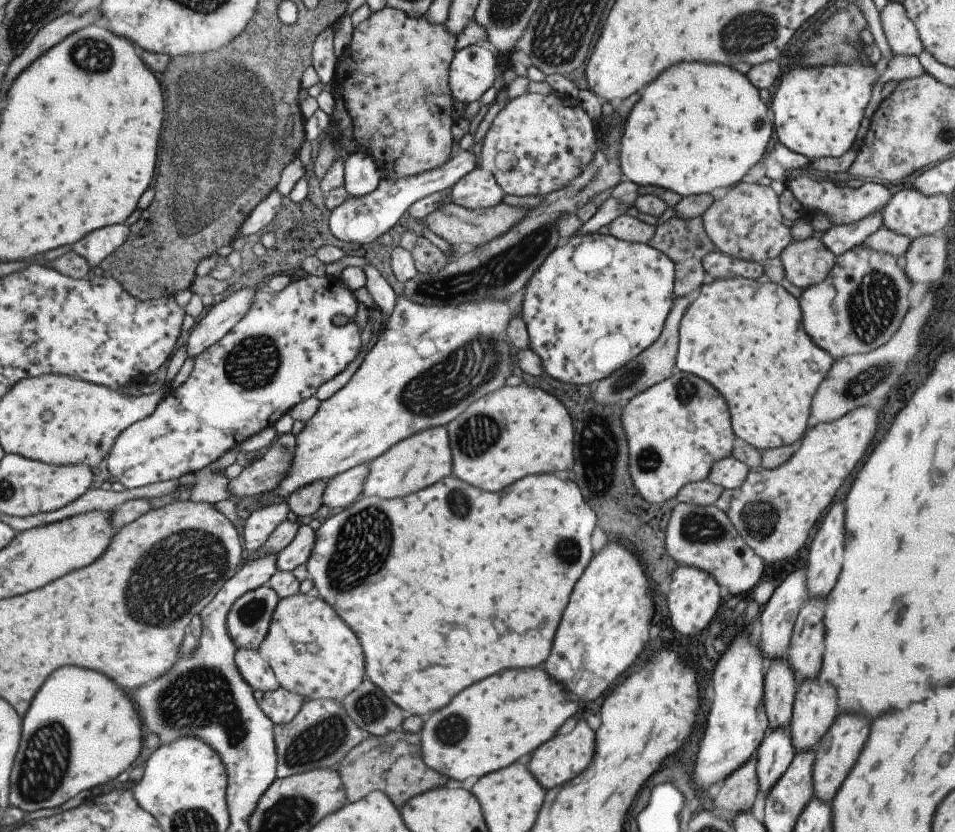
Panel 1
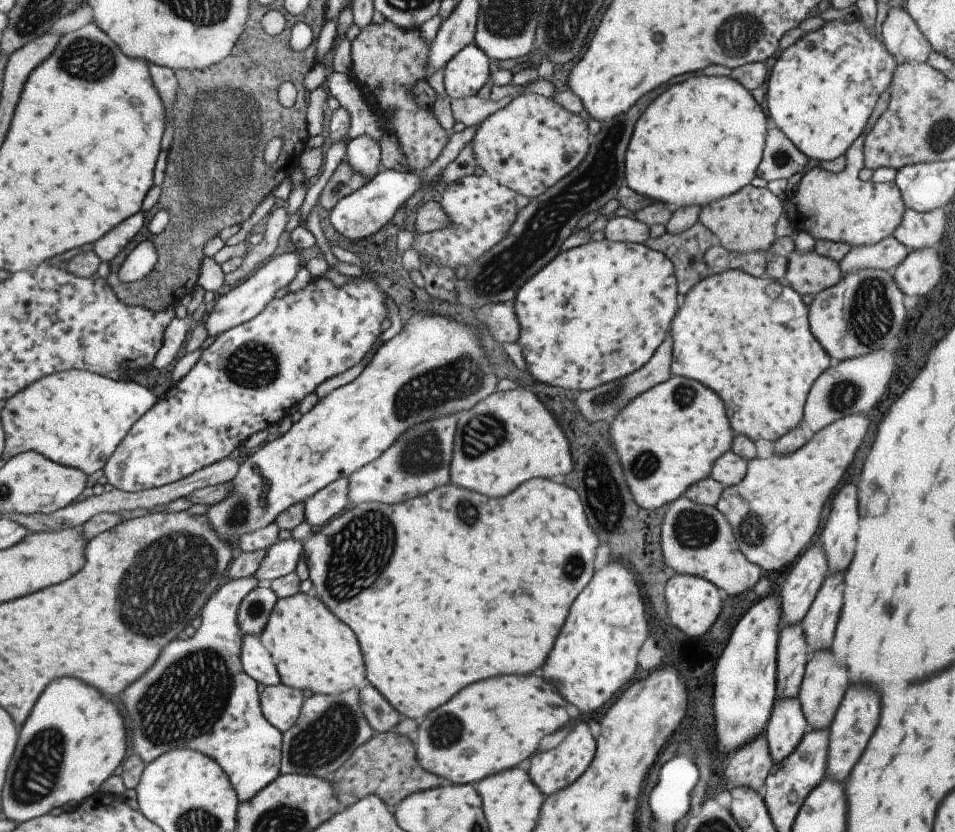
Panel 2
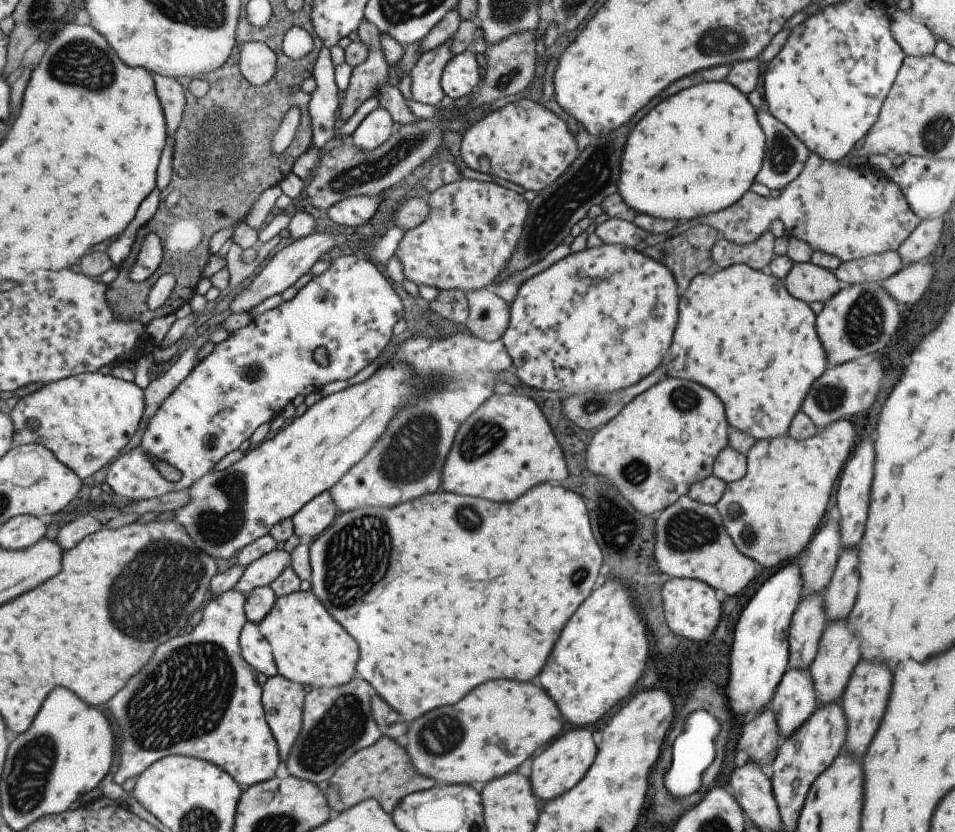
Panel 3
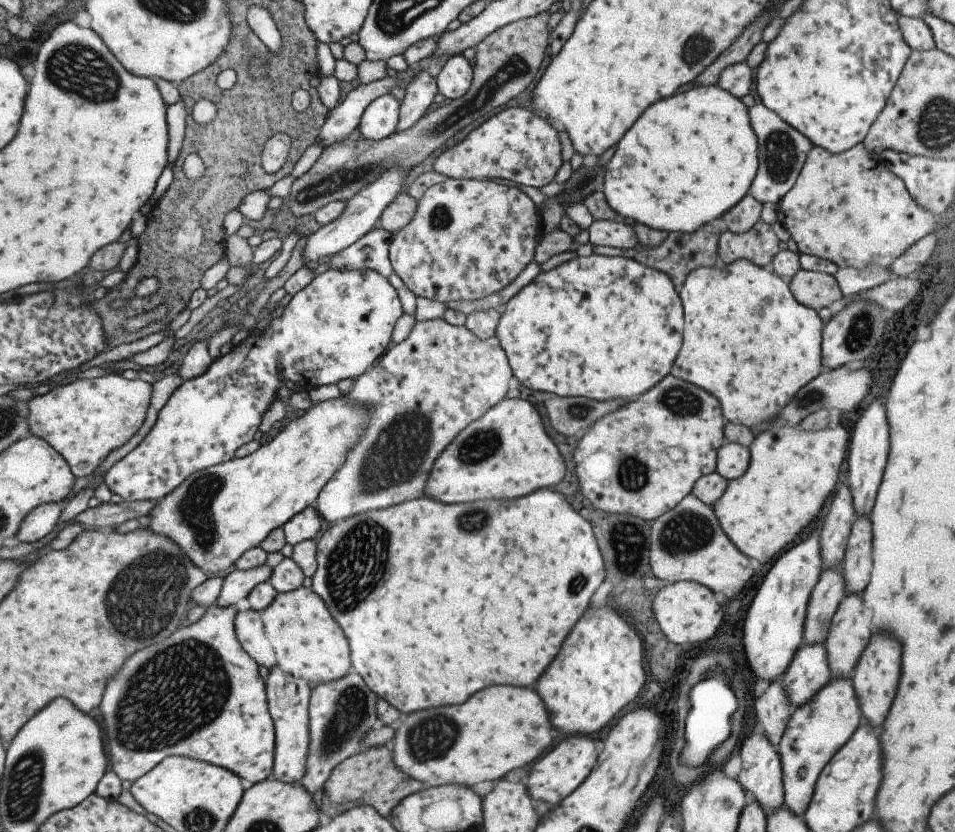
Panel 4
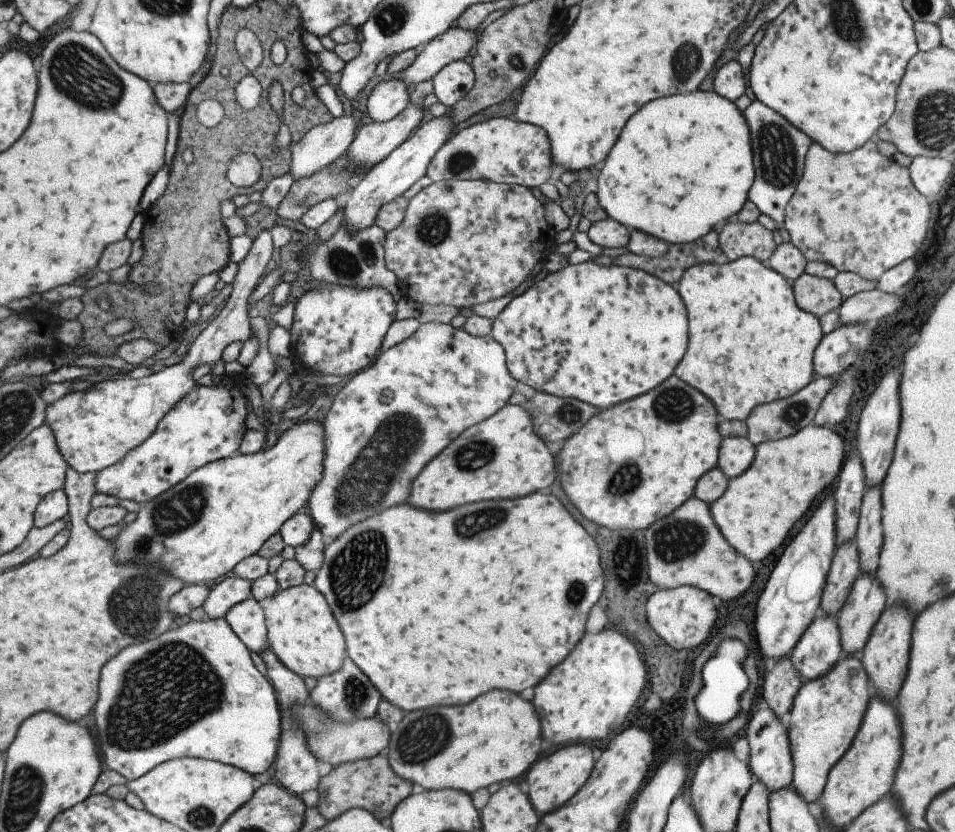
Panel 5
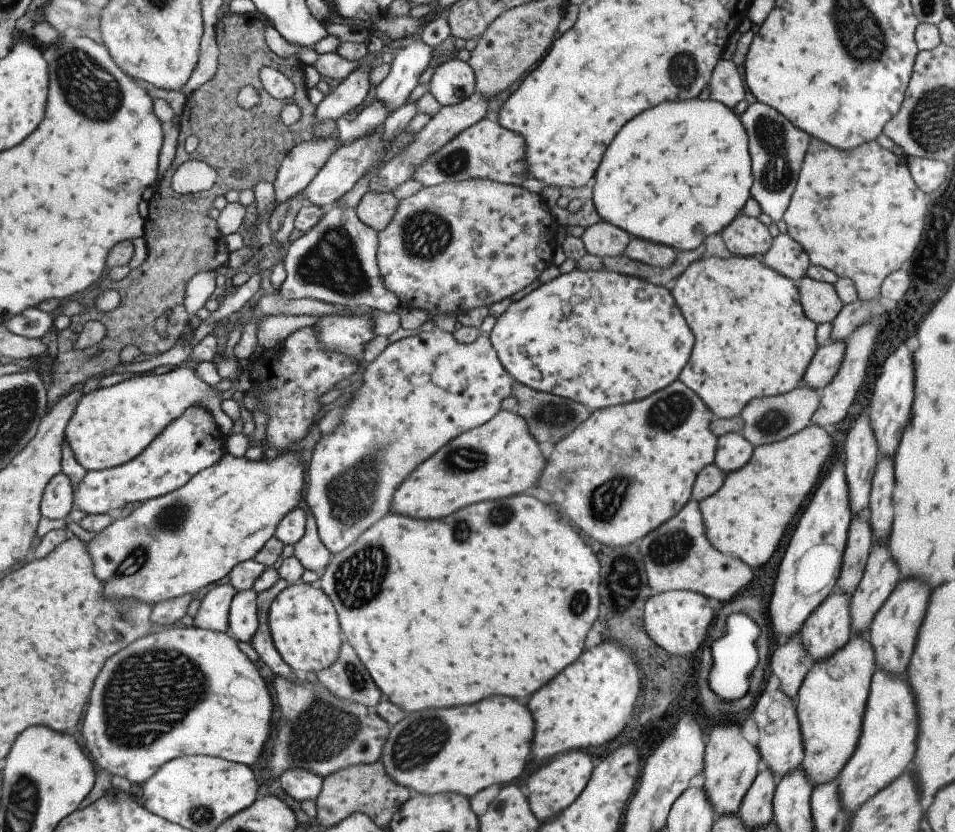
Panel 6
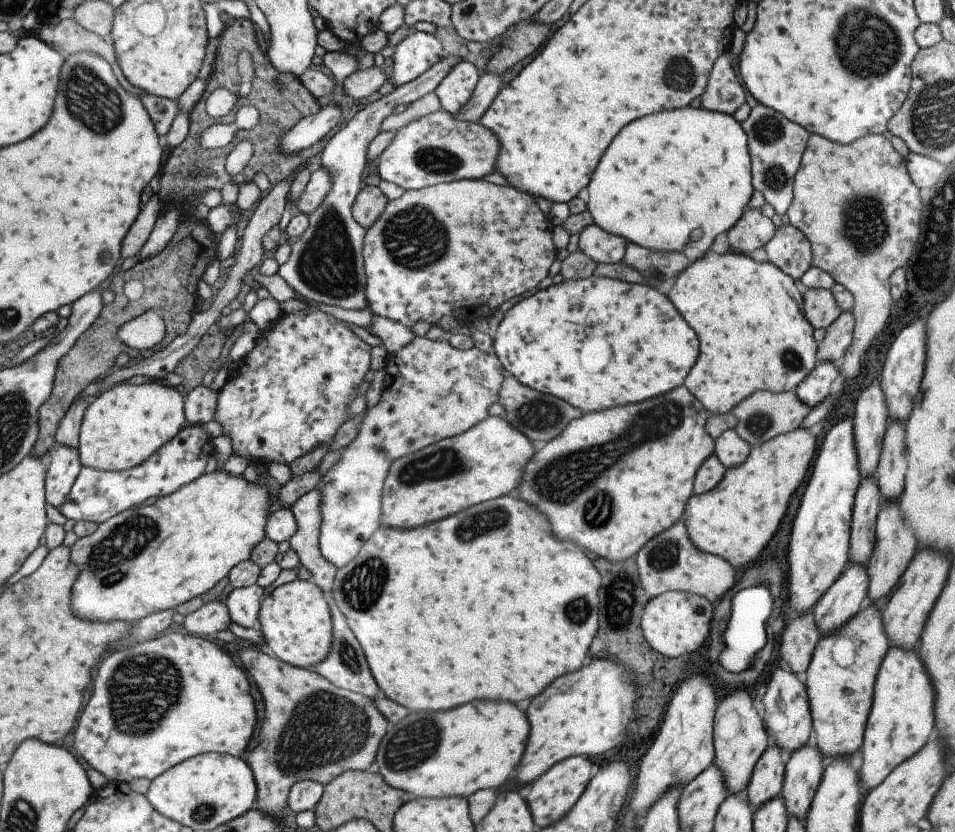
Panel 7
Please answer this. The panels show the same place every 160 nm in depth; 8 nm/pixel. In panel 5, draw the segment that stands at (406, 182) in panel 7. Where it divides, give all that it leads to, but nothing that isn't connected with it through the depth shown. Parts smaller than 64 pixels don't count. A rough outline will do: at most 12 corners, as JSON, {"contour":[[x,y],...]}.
{"contour":[[495,117],[431,157],[435,181],[533,188],[552,164],[546,132]]}

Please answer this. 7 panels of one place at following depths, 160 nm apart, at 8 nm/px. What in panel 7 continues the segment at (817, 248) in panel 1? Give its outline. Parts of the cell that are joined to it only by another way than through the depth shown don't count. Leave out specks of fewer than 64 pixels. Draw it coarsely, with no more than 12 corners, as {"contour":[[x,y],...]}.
{"contour":[[827,289],[802,295],[805,318],[825,328],[841,312]]}

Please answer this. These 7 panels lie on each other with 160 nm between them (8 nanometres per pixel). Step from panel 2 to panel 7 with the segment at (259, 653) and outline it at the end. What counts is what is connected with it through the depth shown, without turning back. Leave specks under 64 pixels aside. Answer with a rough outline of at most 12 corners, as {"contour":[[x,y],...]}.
{"contour":[[232,589],[224,601],[230,622],[260,628],[263,589]]}

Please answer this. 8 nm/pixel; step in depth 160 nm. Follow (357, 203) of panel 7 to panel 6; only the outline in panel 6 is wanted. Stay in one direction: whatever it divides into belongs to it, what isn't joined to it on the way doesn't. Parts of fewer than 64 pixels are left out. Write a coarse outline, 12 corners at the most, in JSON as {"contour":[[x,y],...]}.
{"contour":[[366,192],[353,209],[380,231],[398,202],[391,193]]}

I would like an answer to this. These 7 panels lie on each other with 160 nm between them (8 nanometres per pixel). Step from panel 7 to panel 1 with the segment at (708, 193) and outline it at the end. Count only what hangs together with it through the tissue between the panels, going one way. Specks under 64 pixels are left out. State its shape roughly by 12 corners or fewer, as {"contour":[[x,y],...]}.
{"contour":[[679,62],[638,94],[622,178],[732,187],[772,121],[731,66]]}

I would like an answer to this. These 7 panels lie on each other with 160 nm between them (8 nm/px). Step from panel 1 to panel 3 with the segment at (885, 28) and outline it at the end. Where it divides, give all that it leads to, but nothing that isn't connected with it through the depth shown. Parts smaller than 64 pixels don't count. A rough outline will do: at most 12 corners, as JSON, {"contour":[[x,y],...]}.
{"contour":[[896,8],[889,30],[904,56],[931,55],[936,40]]}

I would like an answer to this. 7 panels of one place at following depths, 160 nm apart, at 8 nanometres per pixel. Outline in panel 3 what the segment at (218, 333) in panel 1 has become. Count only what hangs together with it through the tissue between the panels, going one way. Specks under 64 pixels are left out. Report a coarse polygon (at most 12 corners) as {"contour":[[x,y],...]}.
{"contour":[[317,233],[281,248],[228,304],[247,312],[305,274],[336,235]]}

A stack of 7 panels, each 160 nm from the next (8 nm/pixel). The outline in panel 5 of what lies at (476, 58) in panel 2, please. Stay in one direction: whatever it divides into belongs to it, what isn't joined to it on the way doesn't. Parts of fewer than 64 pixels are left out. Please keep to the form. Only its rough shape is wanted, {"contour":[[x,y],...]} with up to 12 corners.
{"contour":[[462,60],[432,78],[438,102],[450,107],[472,87],[473,69]]}

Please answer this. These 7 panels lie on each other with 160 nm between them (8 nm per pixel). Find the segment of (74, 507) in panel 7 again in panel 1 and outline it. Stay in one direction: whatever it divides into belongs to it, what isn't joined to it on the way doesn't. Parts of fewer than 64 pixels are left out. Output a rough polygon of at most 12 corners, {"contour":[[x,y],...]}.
{"contour":[[339,278],[265,285],[124,428],[139,488],[257,434],[356,356]]}

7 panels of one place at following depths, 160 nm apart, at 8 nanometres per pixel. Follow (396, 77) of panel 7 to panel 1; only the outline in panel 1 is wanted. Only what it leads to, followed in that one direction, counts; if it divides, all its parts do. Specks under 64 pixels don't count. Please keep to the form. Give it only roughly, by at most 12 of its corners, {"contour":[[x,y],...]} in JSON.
{"contour":[[367,152],[343,163],[349,197],[375,190],[381,173]]}

